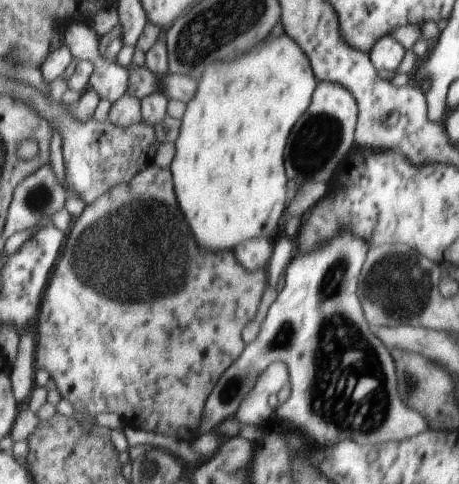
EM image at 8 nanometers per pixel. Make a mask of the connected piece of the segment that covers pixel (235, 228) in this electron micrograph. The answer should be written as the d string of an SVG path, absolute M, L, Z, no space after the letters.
M284 33L278 37L272 37L264 43L260 43L258 47L254 47L252 51L244 53L244 55L236 55L228 61L216 61L214 65L210 65L204 75L196 78L200 89L196 88L192 99L186 104L186 111L182 117L181 132L177 141L177 152L171 165L175 190L180 195L180 205L184 207L184 213L188 215L188 223L192 223L192 231L196 231L196 239L200 239L200 245L206 247L208 251L224 251L224 249L234 249L238 243L254 239L254 237L272 237L278 229L280 229L280 221L286 213L288 207L288 177L286 177L286 159L284 159L284 151L288 145L288 137L294 129L294 125L298 119L307 113L314 98L316 91L317 77L314 77L314 68L311 59L307 53L294 41L292 37Z

